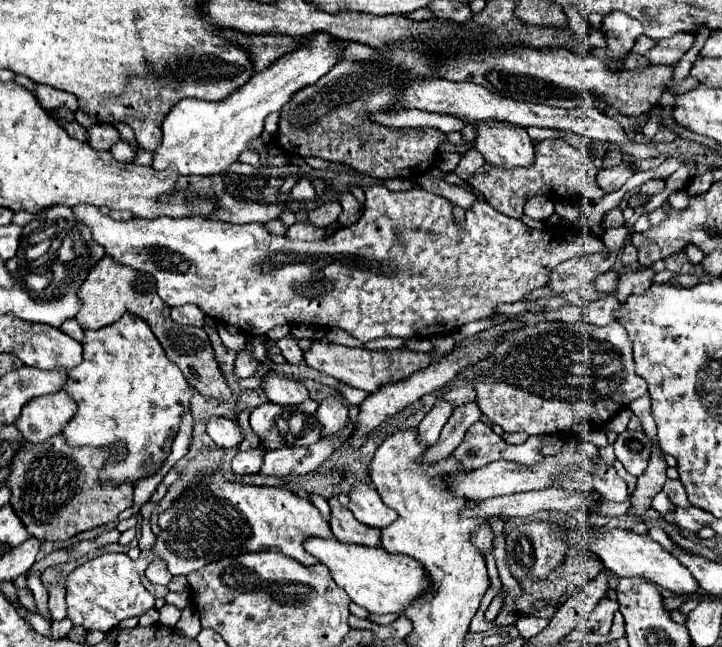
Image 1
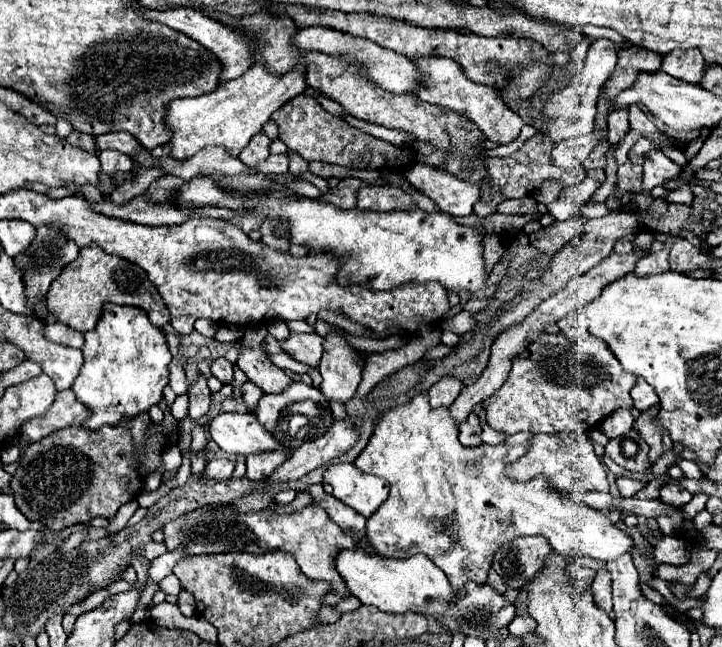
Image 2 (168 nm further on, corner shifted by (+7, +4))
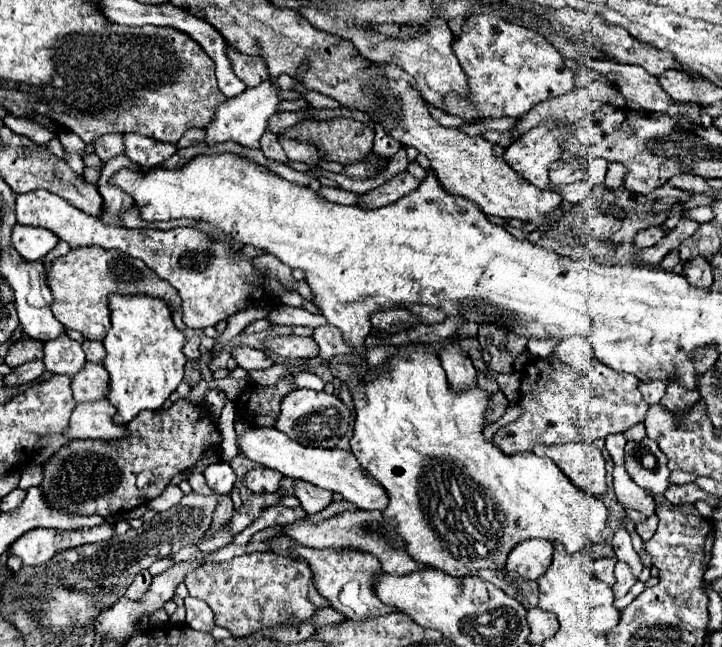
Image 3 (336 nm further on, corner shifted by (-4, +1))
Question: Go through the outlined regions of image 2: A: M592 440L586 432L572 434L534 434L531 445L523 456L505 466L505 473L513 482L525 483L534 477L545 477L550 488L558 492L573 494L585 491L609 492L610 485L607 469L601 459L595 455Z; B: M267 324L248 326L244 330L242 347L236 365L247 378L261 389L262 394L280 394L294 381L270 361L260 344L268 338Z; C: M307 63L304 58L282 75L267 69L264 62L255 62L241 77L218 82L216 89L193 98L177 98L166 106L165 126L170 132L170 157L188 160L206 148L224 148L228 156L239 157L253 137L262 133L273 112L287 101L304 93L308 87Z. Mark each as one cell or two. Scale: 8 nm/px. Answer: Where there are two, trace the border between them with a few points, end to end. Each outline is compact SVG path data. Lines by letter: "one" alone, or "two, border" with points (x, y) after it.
A: one
B: one
C: one

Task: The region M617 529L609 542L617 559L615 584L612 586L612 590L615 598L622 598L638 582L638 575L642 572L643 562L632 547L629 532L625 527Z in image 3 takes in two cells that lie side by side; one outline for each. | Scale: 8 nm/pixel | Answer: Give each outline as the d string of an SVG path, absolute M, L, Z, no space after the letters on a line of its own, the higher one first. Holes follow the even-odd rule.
M625 527L617 528L616 532L612 535L610 540L610 546L613 548L614 554L616 554L617 560L623 560L632 569L632 572L636 577L640 575L643 569L643 562L641 562L639 554L635 552L632 547L631 537Z
M617 560L615 565L615 584L612 586L615 598L622 598L634 584L638 577L633 574L632 569L623 560Z

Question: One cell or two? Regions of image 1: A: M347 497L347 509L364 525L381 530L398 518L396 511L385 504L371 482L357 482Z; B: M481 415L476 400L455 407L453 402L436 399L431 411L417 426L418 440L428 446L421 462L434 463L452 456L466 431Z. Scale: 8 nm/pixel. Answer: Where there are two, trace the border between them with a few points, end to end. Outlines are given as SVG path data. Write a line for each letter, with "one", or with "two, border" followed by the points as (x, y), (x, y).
A: one
B: two, border (455, 407), (441, 428), (437, 441), (428, 446)

